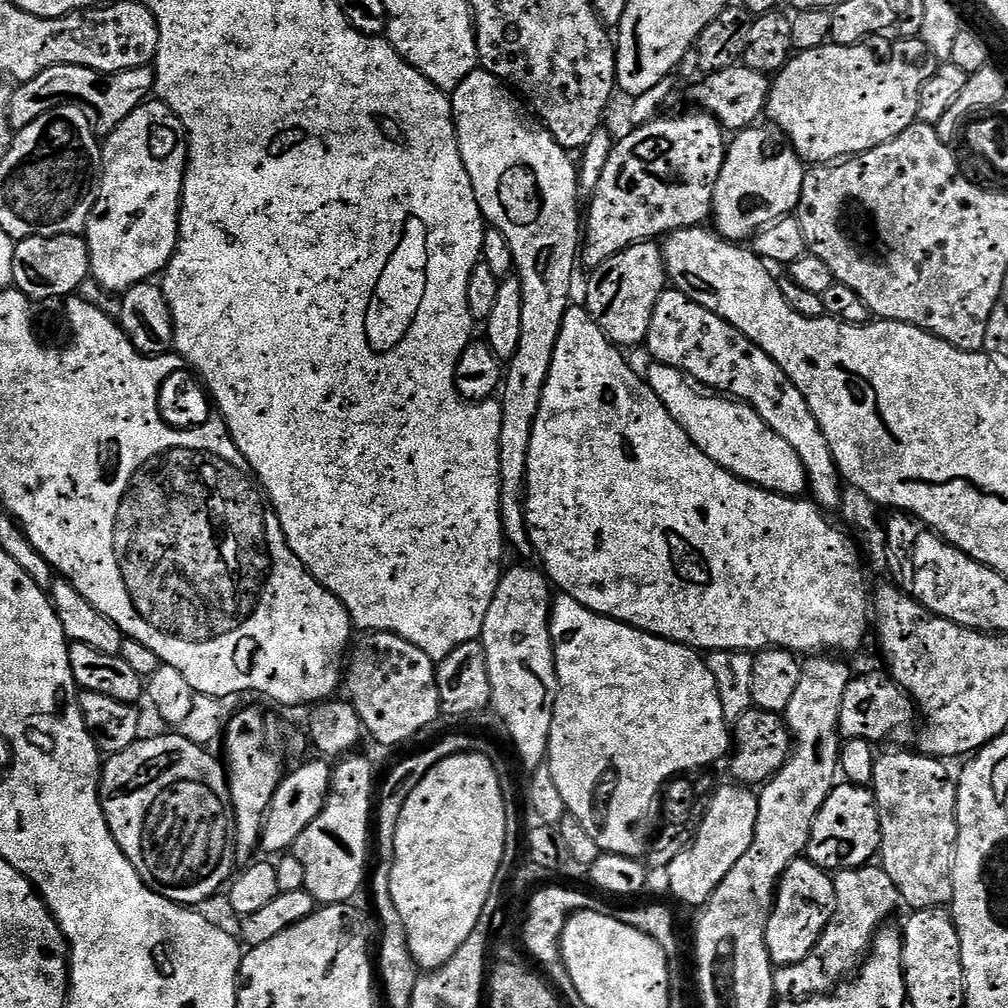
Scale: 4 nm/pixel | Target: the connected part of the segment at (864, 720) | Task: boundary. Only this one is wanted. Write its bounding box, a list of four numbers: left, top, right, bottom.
[840,671,914,742]

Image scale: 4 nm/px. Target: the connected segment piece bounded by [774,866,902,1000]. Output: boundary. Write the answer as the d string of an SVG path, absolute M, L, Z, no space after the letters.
M882 866L843 868L840 872L835 873L834 894L836 895L836 905L832 920L826 926L826 930L822 930L814 950L810 950L810 954L802 962L782 964L775 969L774 990L780 1000L807 1000L810 996L827 993L845 978L851 977L854 969L861 963L862 957L869 951L876 933L885 927L887 920L884 919L902 904L894 882L890 882L890 874L886 874L886 870Z

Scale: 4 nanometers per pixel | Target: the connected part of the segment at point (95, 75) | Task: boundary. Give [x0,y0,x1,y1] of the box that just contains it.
[8,64,156,138]

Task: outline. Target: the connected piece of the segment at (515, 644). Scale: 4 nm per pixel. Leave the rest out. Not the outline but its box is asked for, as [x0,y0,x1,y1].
[479,566,558,770]

